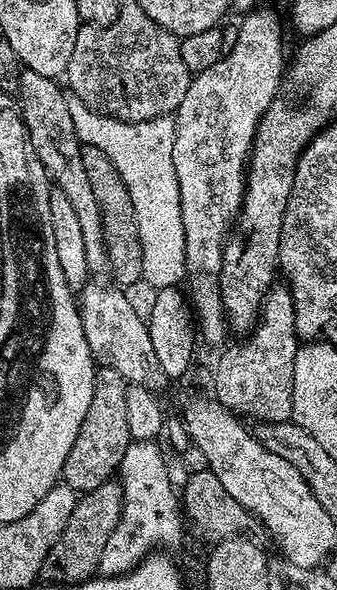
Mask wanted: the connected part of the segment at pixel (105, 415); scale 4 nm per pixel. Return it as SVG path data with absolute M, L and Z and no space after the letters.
M109 368L97 369L90 412L86 412L86 420L82 420L82 428L70 448L70 456L66 456L62 482L70 489L90 492L109 481L119 471L128 443L133 441L126 416L126 404L130 401L128 390L129 383L118 371Z

